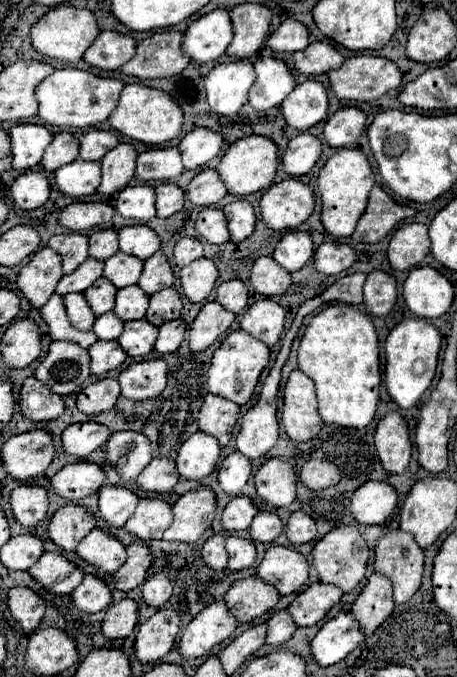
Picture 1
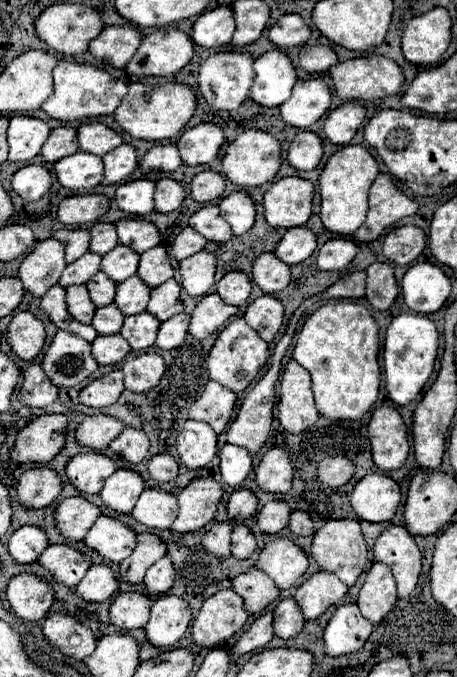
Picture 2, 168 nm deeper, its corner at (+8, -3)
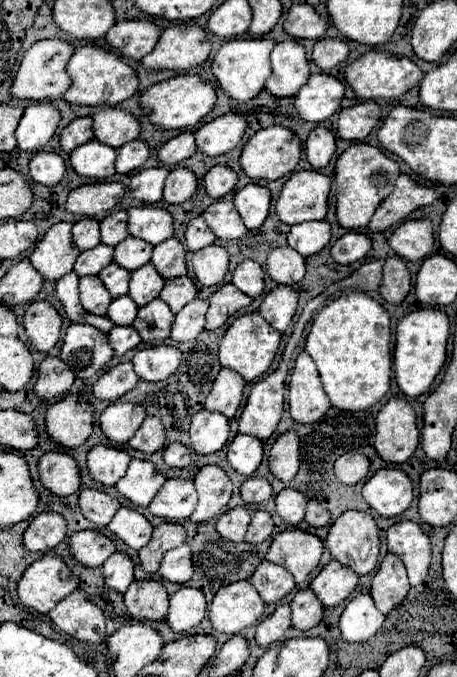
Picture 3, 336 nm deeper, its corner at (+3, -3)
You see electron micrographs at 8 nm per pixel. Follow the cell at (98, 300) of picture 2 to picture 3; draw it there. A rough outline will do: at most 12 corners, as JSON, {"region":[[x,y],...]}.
{"region":[[111,262],[99,276],[113,298],[127,294],[131,272]]}

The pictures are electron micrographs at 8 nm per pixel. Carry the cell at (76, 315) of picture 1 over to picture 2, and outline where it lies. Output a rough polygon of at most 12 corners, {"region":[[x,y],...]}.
{"region":[[86,286],[66,290],[68,312],[90,324],[96,312]]}

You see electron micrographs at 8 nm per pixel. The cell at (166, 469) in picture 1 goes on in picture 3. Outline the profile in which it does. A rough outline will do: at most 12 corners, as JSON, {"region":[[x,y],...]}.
{"region":[[173,442],[165,448],[163,460],[169,468],[187,468],[191,450]]}

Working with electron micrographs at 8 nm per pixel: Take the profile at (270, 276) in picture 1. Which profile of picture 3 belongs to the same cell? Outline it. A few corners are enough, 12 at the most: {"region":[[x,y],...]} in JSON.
{"region":[[293,248],[267,258],[267,274],[277,284],[299,284],[305,258]]}

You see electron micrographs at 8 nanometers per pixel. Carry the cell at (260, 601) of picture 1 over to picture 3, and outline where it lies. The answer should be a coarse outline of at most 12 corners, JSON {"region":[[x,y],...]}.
{"region":[[269,560],[259,564],[251,584],[267,604],[297,586],[291,572]]}

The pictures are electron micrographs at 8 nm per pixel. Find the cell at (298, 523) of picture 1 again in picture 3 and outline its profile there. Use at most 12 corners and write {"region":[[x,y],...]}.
{"region":[[309,500],[305,522],[313,528],[327,526],[331,512]]}

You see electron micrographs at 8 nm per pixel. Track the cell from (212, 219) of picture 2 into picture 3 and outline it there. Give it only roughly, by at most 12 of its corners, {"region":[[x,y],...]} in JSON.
{"region":[[213,202],[203,218],[221,240],[243,238],[233,202]]}

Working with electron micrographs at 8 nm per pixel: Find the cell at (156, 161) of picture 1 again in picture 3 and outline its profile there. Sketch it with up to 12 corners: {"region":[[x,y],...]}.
{"region":[[181,132],[159,150],[165,166],[177,166],[197,150],[195,134]]}

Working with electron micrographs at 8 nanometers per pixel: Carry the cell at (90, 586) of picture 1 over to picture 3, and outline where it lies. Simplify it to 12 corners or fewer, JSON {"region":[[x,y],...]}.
{"region":[[115,552],[103,568],[107,588],[125,592],[135,562]]}

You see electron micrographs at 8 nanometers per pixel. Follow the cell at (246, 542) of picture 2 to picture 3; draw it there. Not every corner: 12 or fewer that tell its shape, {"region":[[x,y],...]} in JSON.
{"region":[[267,510],[253,514],[245,540],[265,542],[271,536],[273,516]]}

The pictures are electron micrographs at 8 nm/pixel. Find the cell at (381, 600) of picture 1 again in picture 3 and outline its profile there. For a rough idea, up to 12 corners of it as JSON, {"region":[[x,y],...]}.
{"region":[[387,554],[371,582],[383,614],[405,598],[409,580],[401,558]]}

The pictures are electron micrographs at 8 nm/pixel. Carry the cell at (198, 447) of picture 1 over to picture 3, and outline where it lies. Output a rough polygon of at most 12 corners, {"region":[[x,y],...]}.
{"region":[[201,410],[191,420],[197,454],[213,454],[229,440],[229,418]]}

